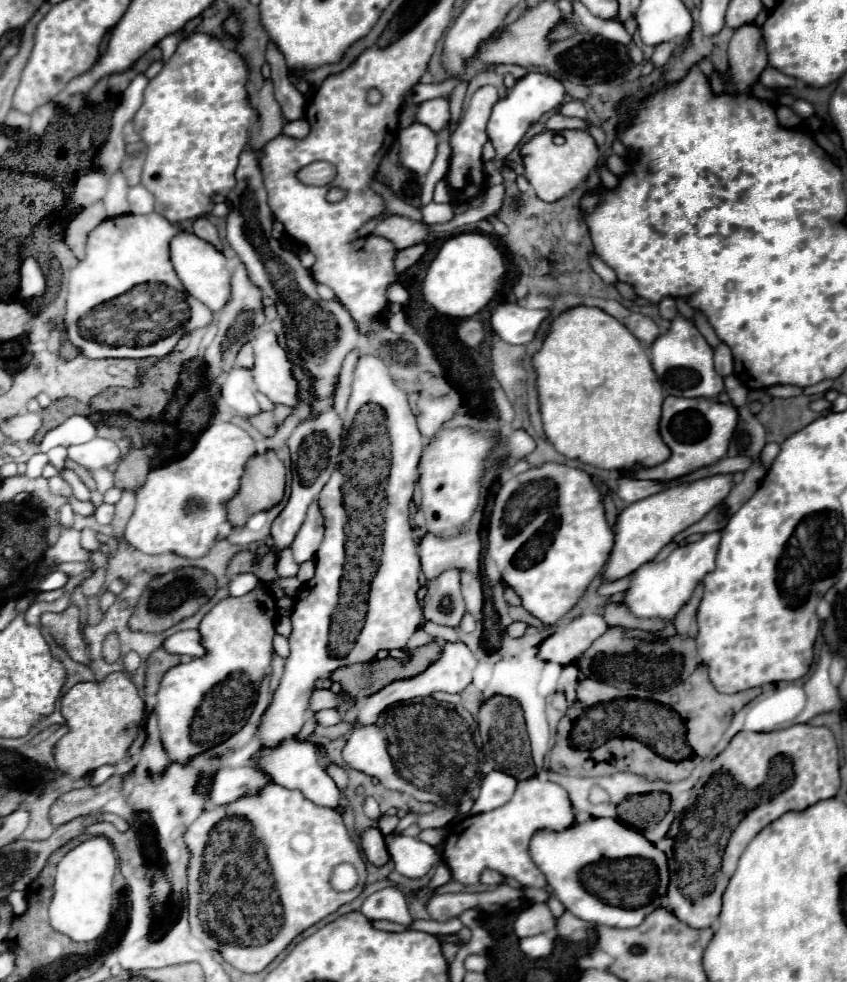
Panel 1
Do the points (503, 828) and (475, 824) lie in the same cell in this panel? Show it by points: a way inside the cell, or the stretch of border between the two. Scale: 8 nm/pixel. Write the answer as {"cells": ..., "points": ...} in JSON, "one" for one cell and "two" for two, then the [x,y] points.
{"cells":"one","points":[[498,821]]}

